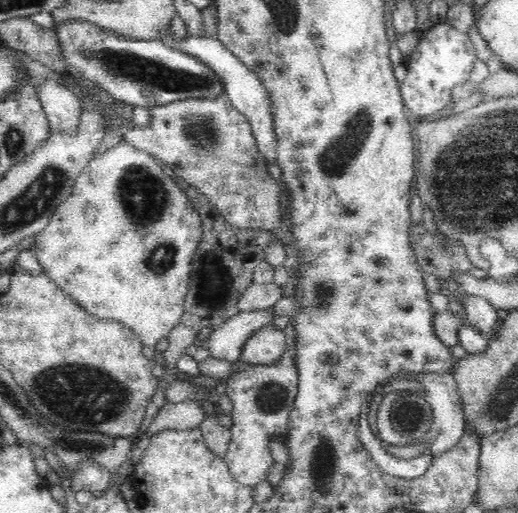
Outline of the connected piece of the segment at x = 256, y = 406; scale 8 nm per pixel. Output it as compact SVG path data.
M289 344L275 361L267 365L245 366L245 371L237 375L237 379L225 379L222 386L222 391L233 402L233 410L230 413L233 420L230 444L223 461L237 482L251 488L266 482L272 469L273 457L267 447L269 439L271 436L285 434L288 429L286 421L298 390L294 349L295 347Z

